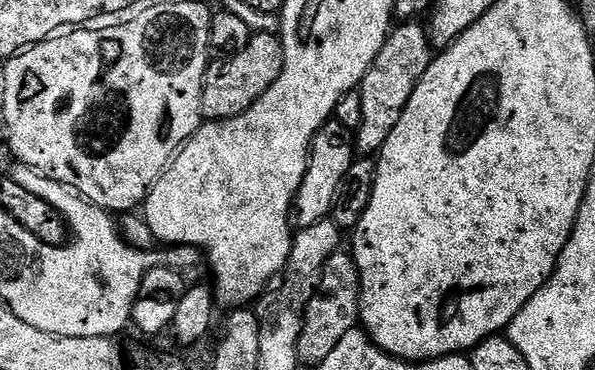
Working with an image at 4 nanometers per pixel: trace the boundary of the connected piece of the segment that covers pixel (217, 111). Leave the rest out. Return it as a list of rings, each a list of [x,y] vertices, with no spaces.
[[[260,32],[250,39],[234,55],[218,57],[206,68],[206,80],[202,86],[202,113],[207,120],[231,119],[248,110],[280,77],[284,69],[284,49],[277,34]]]

